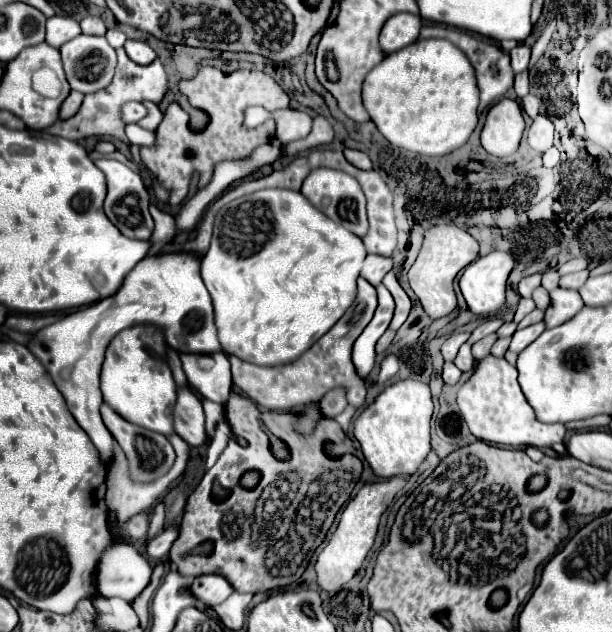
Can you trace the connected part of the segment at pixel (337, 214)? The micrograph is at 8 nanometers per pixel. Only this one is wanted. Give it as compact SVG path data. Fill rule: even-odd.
M314 169L302 185L302 195L316 207L320 209L326 217L330 217L332 221L336 221L338 225L342 225L344 229L352 231L358 237L364 237L368 233L368 219L366 219L366 199L364 193L360 189L360 183L350 177L344 171L336 171L336 169Z

